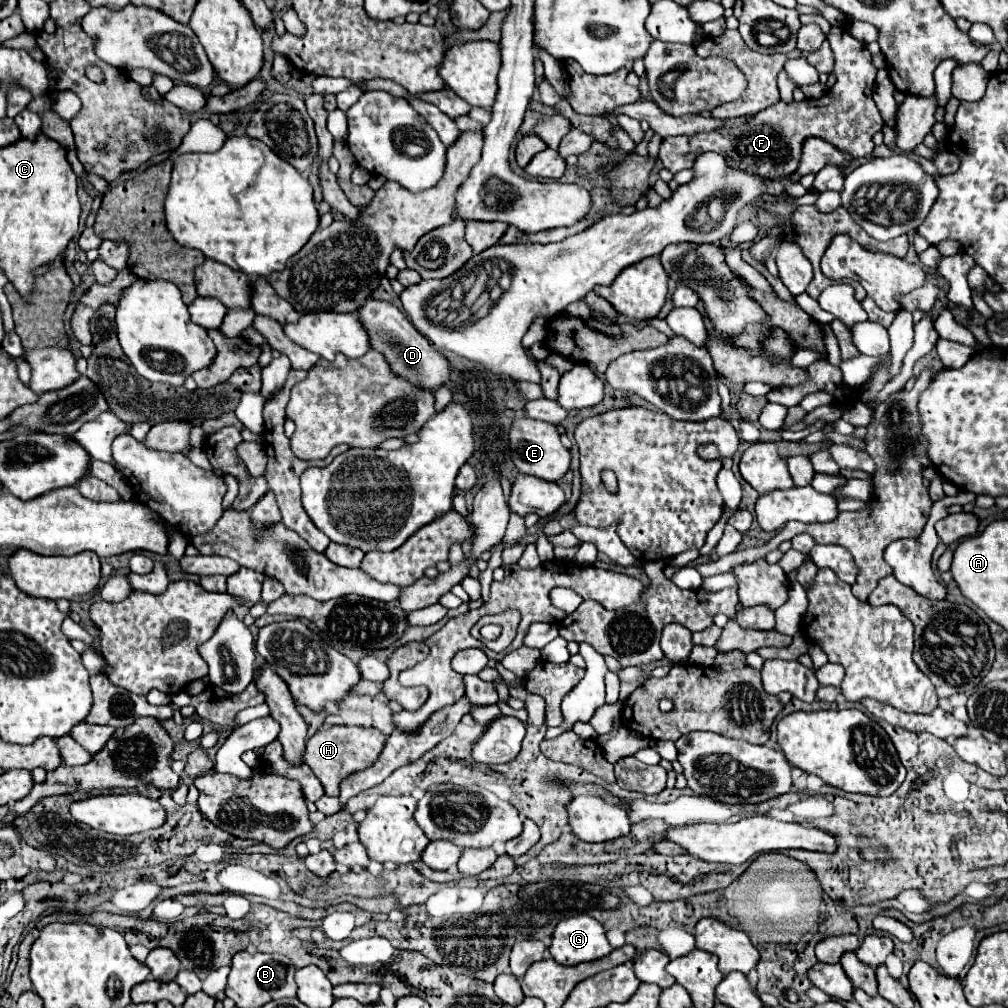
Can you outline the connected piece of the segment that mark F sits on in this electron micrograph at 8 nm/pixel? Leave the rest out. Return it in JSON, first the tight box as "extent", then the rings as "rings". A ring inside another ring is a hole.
{"extent":[659,26,883,178],"rings":[[[833,26],[827,34],[827,42],[835,54],[833,74],[837,80],[823,98],[803,100],[793,104],[775,104],[755,114],[743,128],[719,130],[719,132],[701,132],[693,136],[673,136],[665,138],[659,148],[659,160],[673,174],[691,168],[697,154],[713,150],[719,152],[731,162],[733,168],[743,168],[761,176],[777,178],[781,174],[795,172],[801,156],[801,144],[807,136],[825,138],[839,152],[849,154],[851,158],[867,158],[873,154],[873,134],[881,131],[883,119],[873,102],[873,84],[877,68],[871,62],[871,52],[859,40],[855,40],[845,28]]]}

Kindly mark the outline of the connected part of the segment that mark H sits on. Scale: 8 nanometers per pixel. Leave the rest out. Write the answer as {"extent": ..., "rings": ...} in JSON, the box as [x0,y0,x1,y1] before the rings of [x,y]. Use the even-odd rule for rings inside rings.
{"extent":[305,726,385,796],"rings":[[[331,726],[331,728],[319,728],[309,740],[307,740],[307,752],[305,752],[305,764],[313,770],[313,774],[319,778],[319,782],[325,788],[327,796],[337,796],[339,792],[339,780],[343,776],[357,772],[361,768],[371,766],[379,752],[383,750],[385,734],[377,728],[365,728],[365,726]]]}

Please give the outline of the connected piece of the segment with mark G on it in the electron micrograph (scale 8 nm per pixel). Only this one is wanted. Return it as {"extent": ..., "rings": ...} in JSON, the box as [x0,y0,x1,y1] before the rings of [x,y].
{"extent":[549,914,611,964],"rings":[[[587,914],[561,920],[549,946],[551,956],[561,964],[591,962],[607,956],[611,950],[603,926]]]}

